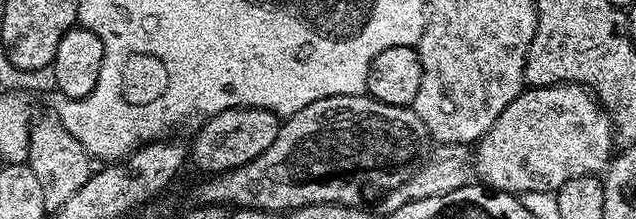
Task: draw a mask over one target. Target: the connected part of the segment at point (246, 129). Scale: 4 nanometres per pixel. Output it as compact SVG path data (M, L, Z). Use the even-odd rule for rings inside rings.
M237 106L219 114L209 115L202 124L194 138L194 147L189 147L188 154L192 162L203 170L203 175L213 176L256 160L260 152L264 152L275 142L280 118L272 110Z

